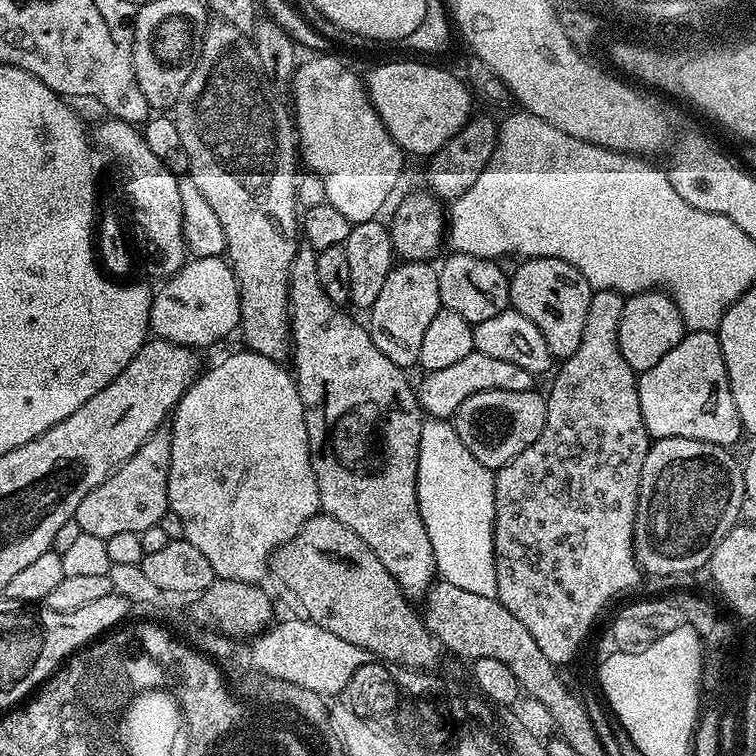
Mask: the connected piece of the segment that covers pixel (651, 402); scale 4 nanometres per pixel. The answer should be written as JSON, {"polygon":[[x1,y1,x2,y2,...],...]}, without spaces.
{"polygon":[[688,332,650,370,639,373,638,406,642,406,642,422,652,440,662,438,694,438,698,442,714,442,733,446,742,437,742,425,738,406,734,406,734,394,730,390,730,378,722,354,720,338,716,332]]}

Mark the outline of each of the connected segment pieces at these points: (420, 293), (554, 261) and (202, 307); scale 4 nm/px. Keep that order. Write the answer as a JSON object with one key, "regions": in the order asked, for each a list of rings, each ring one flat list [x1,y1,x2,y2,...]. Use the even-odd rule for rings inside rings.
{"regions":[[[422,260,397,263,390,270,378,299,367,313,366,327,374,346,378,346,378,350,382,350,390,362,405,370,411,369,411,364,419,365,422,337,426,335,434,314,438,314,442,307,438,294,438,271,432,266]],[[533,256,521,259,517,274,509,279,508,302,511,311,522,314,522,318,530,318,530,322,542,330,546,346,553,357,562,362,574,354,578,342,582,342,586,310,590,310,593,291,570,262,562,262,553,256]],[[195,257,163,284,152,297,149,331,155,339,200,349,237,331,241,318,240,287,223,257]]]}

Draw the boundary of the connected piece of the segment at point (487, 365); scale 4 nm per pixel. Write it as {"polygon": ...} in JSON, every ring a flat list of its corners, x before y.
{"polygon":[[475,351,446,366,446,370,434,370,423,378,425,380,418,384,420,407,429,417,438,420,448,420,455,416,458,406,462,406,462,402,466,402,470,394,478,394,491,388,523,392,533,391,534,388,534,373,530,370,522,370,522,366,513,366,510,362,501,362,499,358,489,358,486,354,478,354]]}

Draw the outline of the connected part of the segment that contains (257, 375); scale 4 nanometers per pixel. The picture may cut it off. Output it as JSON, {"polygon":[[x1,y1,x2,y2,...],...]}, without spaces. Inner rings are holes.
{"polygon":[[241,350,225,360,220,360,212,369,201,371,192,385,184,392,184,397,176,403,170,417,172,432,168,436,170,442,170,474,168,475,168,507,178,514,182,522,184,539,203,556,209,559,219,579,232,581,246,581,259,583,267,575,268,561,278,549,304,525,311,516,321,511,320,495,318,494,318,482,314,478,314,470,310,462,310,450,308,449,308,435,306,434,306,418,302,398,296,389,293,373,283,363,277,362,270,356,263,356,257,352]]}

